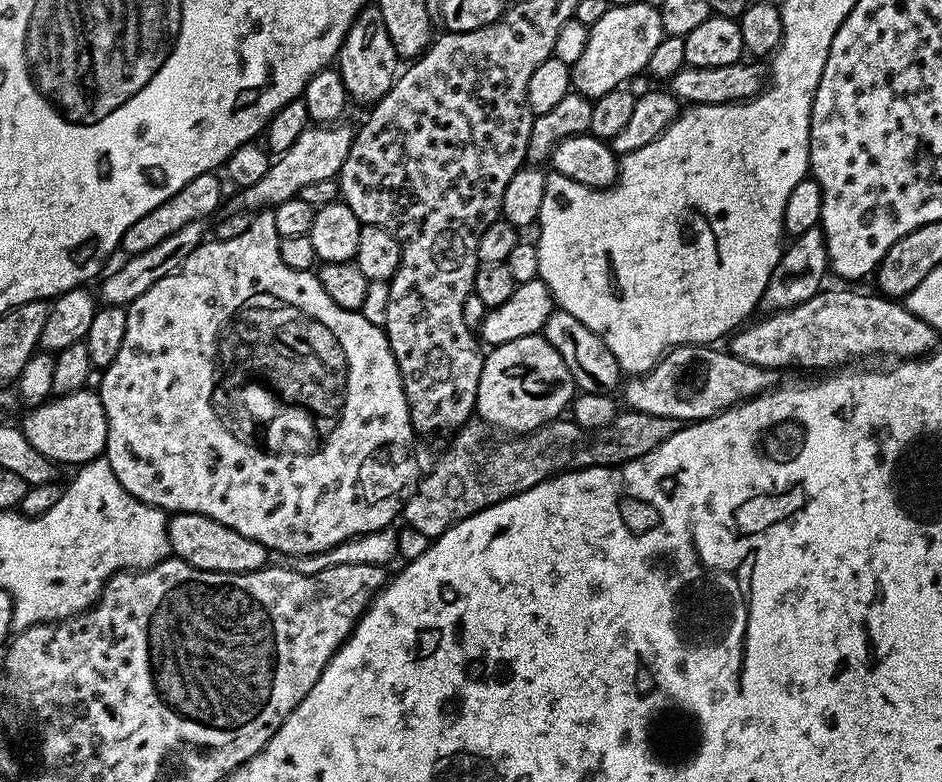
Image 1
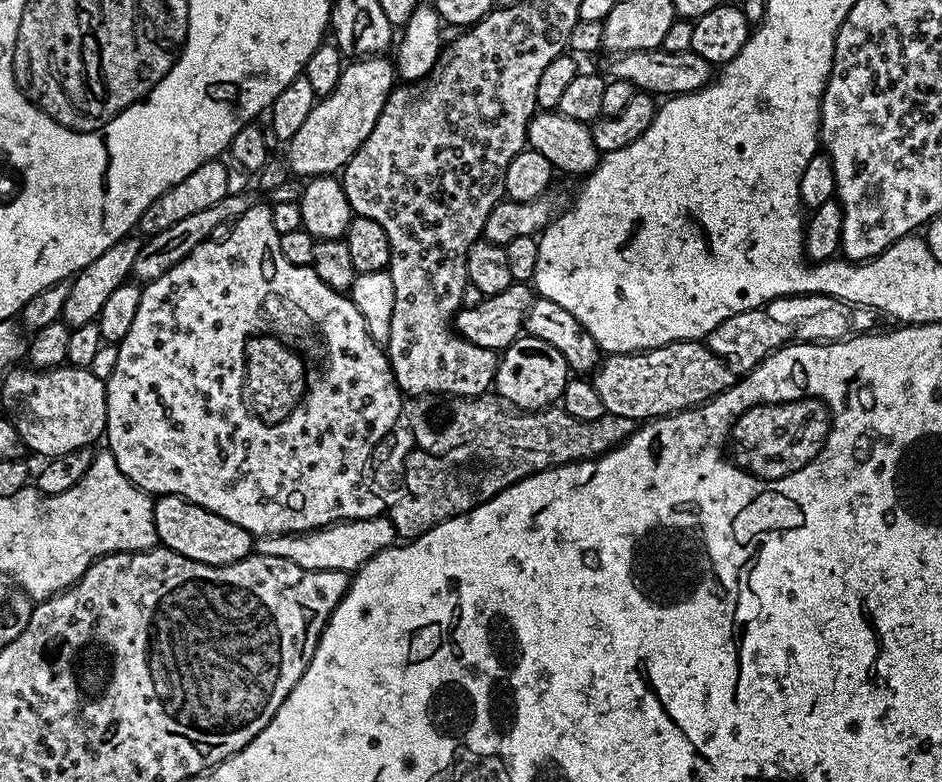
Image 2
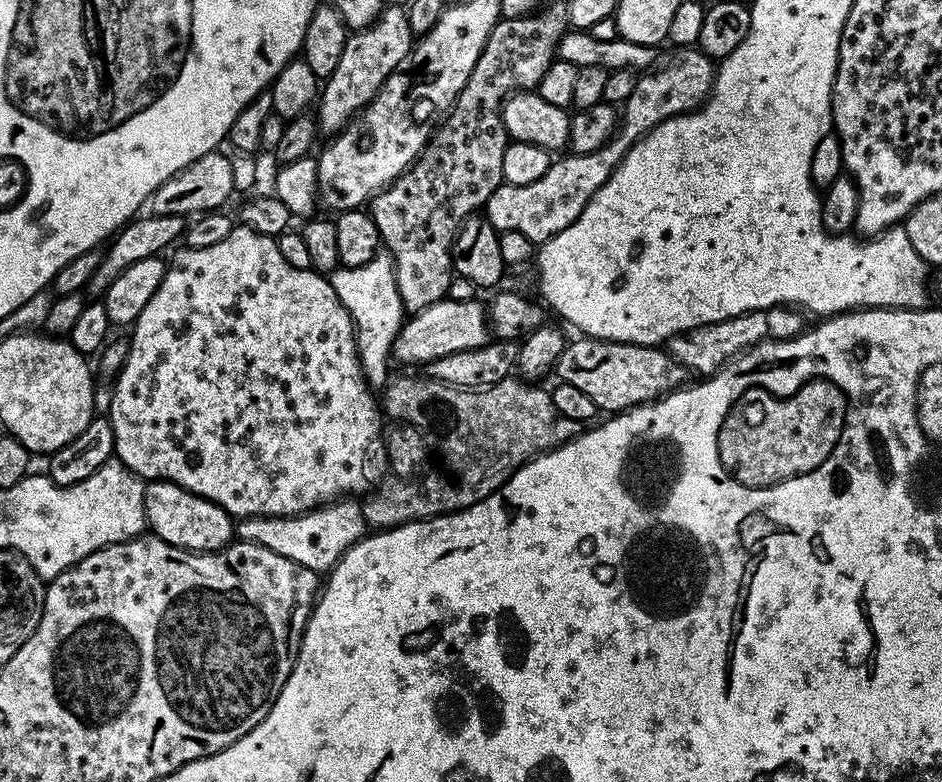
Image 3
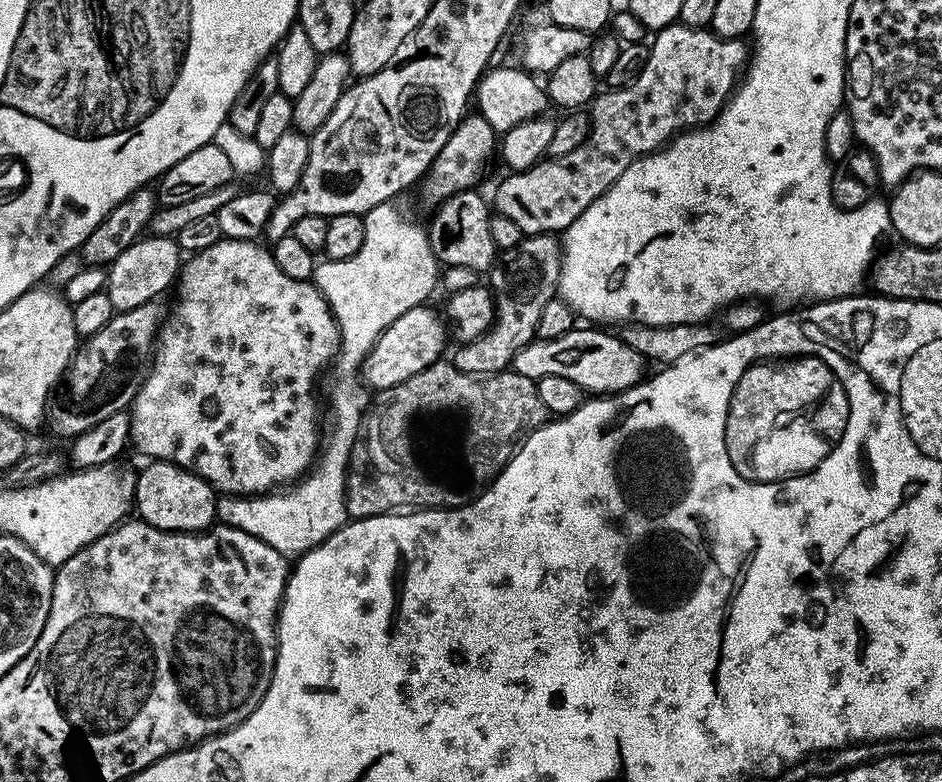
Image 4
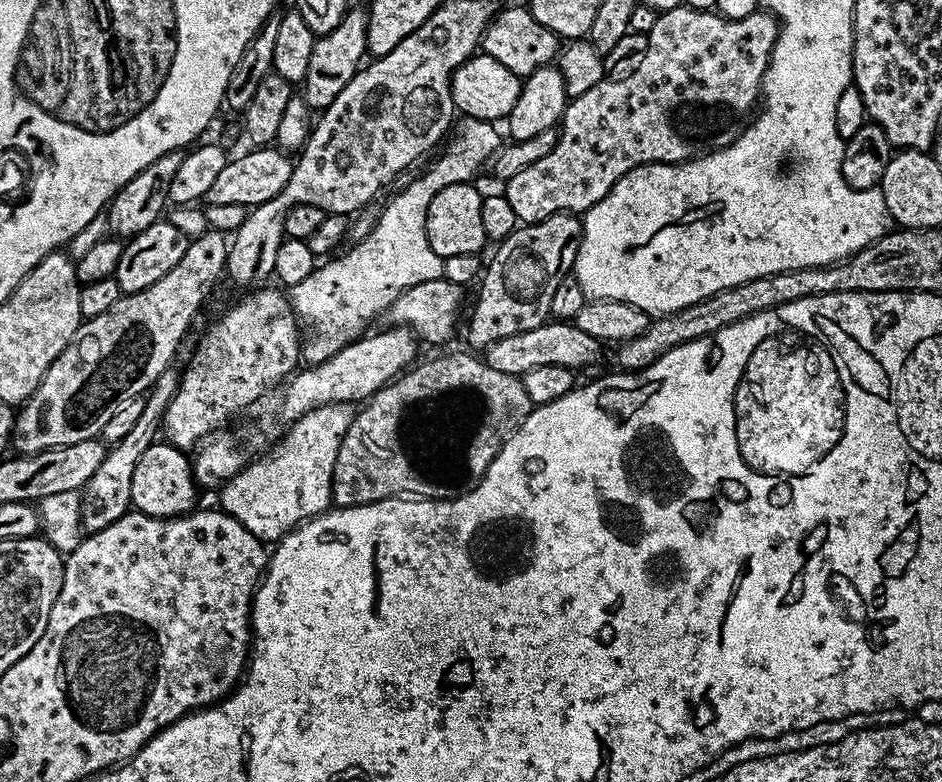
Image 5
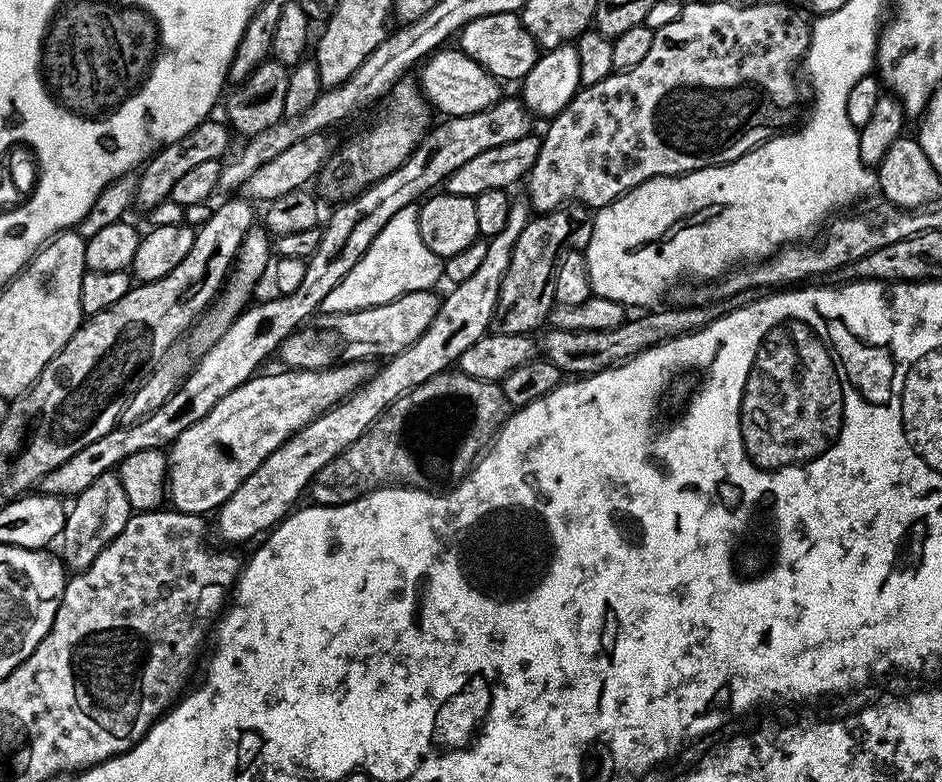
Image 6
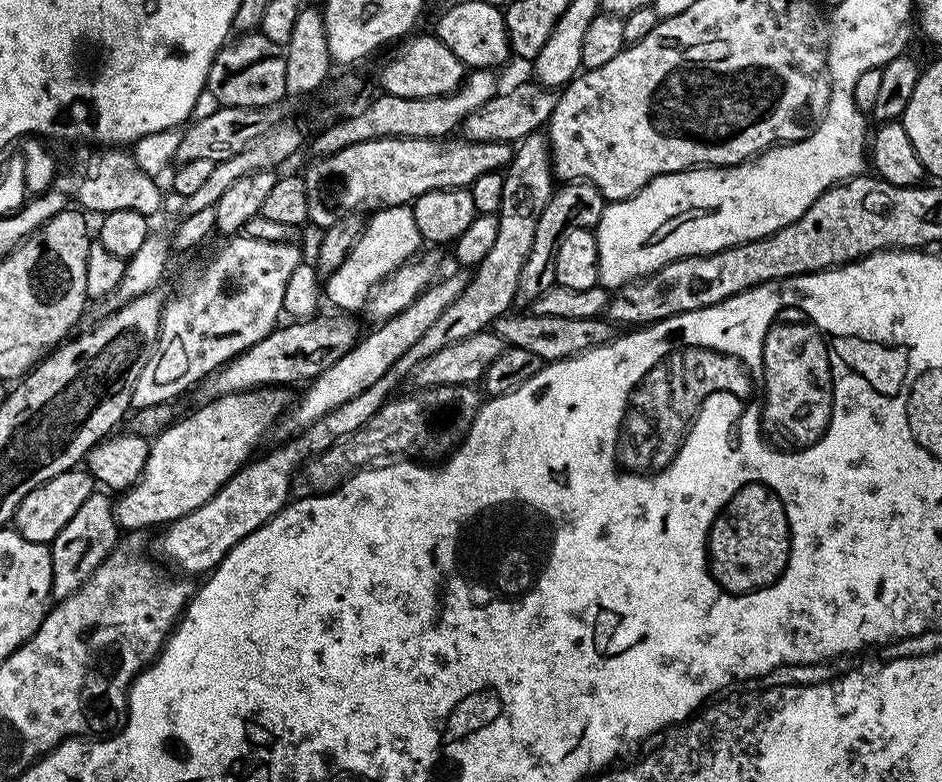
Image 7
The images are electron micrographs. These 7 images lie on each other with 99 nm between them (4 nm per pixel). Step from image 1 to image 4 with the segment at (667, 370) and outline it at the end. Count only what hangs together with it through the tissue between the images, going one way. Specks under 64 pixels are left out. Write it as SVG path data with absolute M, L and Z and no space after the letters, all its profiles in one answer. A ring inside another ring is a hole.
M574 326L566 334L549 340L539 338L522 346L512 359L511 371L531 380L541 380L547 376L570 378L585 394L611 394L625 392L645 379L646 358L638 354L619 335L610 333L600 326Z

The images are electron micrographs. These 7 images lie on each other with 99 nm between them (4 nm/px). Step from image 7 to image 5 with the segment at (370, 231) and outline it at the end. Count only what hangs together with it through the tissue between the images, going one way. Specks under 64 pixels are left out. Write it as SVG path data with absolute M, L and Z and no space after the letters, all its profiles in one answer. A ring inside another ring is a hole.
M468 118L463 122L460 133L447 141L448 152L442 153L422 176L406 185L385 208L379 209L376 224L367 237L353 243L350 252L345 251L339 258L321 263L312 275L291 289L295 315L305 325L312 324L321 340L321 344L303 345L305 361L329 360L341 348L365 335L367 328L364 327L375 316L383 317L410 286L443 277L444 257L434 254L426 230L430 202L434 202L438 190L476 178L472 176L478 175L483 168L485 171L502 147L500 132L496 129L499 127L493 121Z

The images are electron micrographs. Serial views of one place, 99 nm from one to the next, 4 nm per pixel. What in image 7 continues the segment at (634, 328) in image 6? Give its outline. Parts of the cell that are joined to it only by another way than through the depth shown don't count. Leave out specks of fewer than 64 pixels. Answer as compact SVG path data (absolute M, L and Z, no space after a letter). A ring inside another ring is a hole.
M505 314L496 321L494 331L505 345L510 348L530 350L530 354L538 354L542 362L569 360L581 356L600 344L607 344L613 339L613 325L605 319L583 320L582 318L550 318L549 316L512 316Z

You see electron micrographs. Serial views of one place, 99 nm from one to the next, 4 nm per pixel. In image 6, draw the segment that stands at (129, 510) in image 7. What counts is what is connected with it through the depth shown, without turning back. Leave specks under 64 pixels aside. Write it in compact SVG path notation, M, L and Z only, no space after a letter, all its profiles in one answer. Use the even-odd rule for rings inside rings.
M363 358L331 368L293 368L269 376L256 374L231 390L204 418L178 434L167 449L166 496L170 504L172 500L171 507L178 512L215 513L278 446L315 416L364 385L374 371L373 365L368 364L371 363Z

